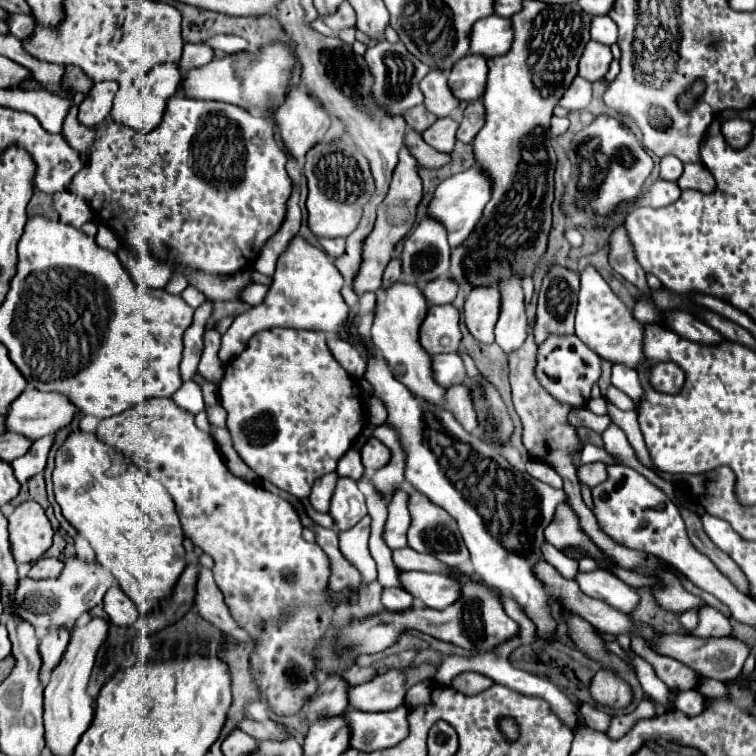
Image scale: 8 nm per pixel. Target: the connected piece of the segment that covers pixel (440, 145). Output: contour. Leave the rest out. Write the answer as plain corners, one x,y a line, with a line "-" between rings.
449,117
437,119
431,127
427,127
421,135
425,139
427,145
431,145
433,149
441,151
441,153
451,153
455,147
455,133
457,133
459,123
455,123

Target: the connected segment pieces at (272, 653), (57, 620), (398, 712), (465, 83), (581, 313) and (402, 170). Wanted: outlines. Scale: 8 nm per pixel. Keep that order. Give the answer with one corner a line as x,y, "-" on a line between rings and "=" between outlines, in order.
147,399
123,411
121,415
101,419
93,433
99,441
113,445
127,459
137,463
141,471
151,475
167,489
167,493
175,501
175,509
181,519
185,537
189,537
197,547
213,557
215,583
225,595
225,603
241,629
249,631
249,635
257,635
257,627
261,627
261,623
269,623
269,619
277,619
285,611
289,615
289,609
295,611
291,619
285,621
281,627
269,627
269,631
265,631
265,635
257,639
257,649
251,655
251,665
259,693
267,699
271,709
277,715
297,715
303,711
309,695
317,691
317,679
313,675
313,655
309,655
309,651
313,649
313,643
319,643
323,631
331,625
333,611
325,607
329,561
315,543
303,541
303,527
293,505
279,495
263,491
261,487
255,487
241,477
235,477
223,463
215,441
207,433
197,429
193,419
195,417
191,413
179,409
171,399
=
69,557
69,563
65,563
63,573
57,579
19,579
19,587
15,591
15,611
21,615
21,619
27,619
37,629
49,629
49,627
61,627
69,621
75,621
95,605
103,601
103,595
107,591
107,573
99,563
83,561
81,557
=
405,705
383,712
363,712
347,708
345,721
351,733
349,747
365,753
393,747
409,733
=
465,55
457,67
449,73
449,87
465,99
479,99
487,85
487,57
485,55
=
587,267
581,273
581,291
579,291
575,329
577,329
579,339
587,347
591,347
601,359
607,359
613,365
619,363
619,365
637,369
645,363
645,355
643,355
645,325
635,321
631,309
611,291
611,287
593,267
=
403,145
399,151
399,163
393,171
393,181
389,187
387,197
383,199
381,207
377,209
377,223
375,229
371,231
369,239
365,239
365,253
363,253
363,263
357,279
353,281
353,289
357,295
363,295
365,291
377,291
381,287
381,275
391,259
391,251
395,249
397,241
401,241
409,229
413,227
415,215
417,215
417,205
421,201
421,177
419,177
419,165
417,159
409,153
409,149

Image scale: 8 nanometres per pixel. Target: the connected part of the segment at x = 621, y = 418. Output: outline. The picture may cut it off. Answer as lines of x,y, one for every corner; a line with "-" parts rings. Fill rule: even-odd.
609,403
609,417
611,417
611,421
613,421
615,425
619,425
619,427
625,431
627,441
629,441
631,447
635,449
637,461
639,461
641,465
645,465
647,469
651,469
651,471
659,471
659,469
653,465
653,461
651,461
651,457
649,457
649,451
647,451
647,447
645,447
645,441
643,441
643,435
641,435
641,431
639,431
639,423
637,423
637,413
635,413
635,411
621,411
621,409
617,409
617,407
613,407
613,405

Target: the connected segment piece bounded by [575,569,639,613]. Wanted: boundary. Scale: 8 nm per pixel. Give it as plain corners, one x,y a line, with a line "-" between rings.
595,569
589,573
579,571
575,575
575,581
585,595
601,599
623,613
631,613
639,605
639,593
621,579
617,579
615,575
611,575
609,571
603,569

